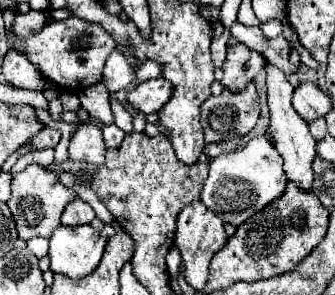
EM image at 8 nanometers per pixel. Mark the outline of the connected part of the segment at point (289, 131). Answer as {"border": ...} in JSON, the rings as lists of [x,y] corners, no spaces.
{"border":[[[269,66],[267,72],[267,96],[269,96],[269,110],[271,110],[271,136],[273,136],[273,144],[277,148],[277,152],[283,156],[285,160],[285,174],[287,180],[297,182],[303,190],[311,188],[313,182],[313,170],[311,170],[311,162],[315,156],[315,138],[309,132],[309,126],[305,120],[301,120],[301,116],[297,116],[297,112],[291,106],[291,94],[293,94],[293,86],[287,80],[287,74],[281,72],[275,66]]]}

